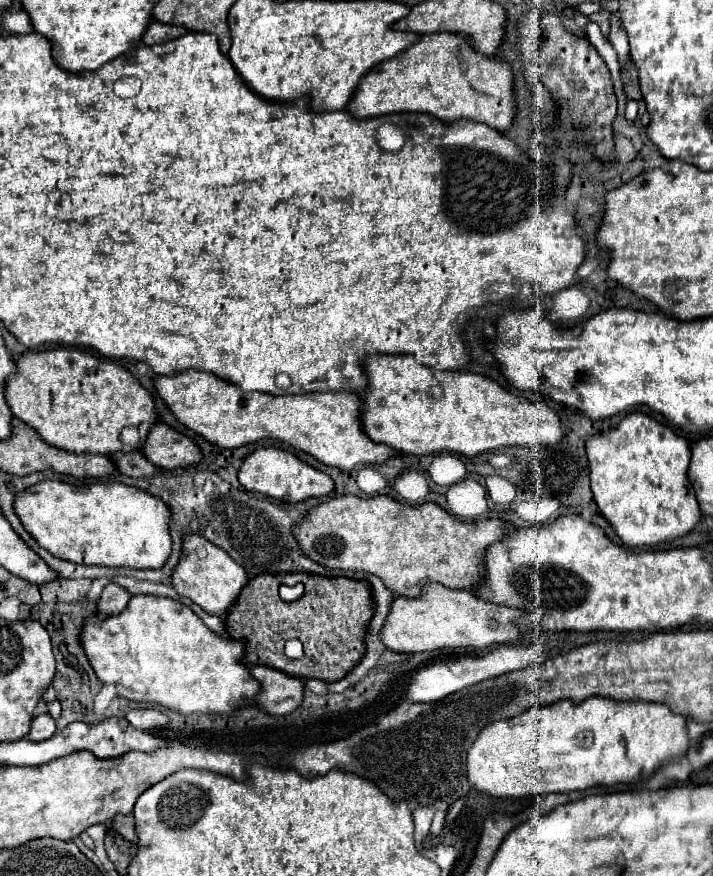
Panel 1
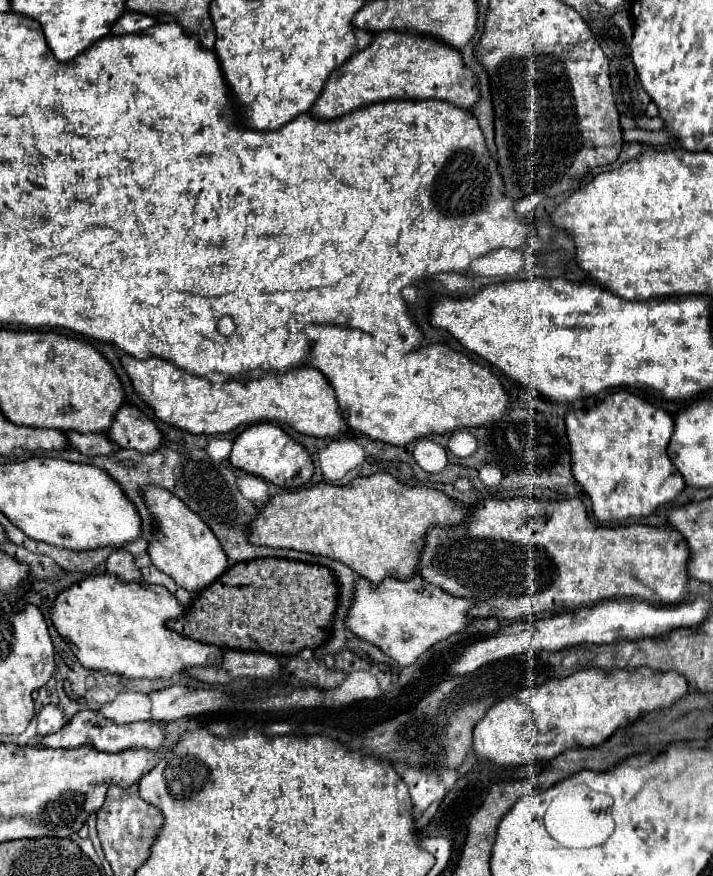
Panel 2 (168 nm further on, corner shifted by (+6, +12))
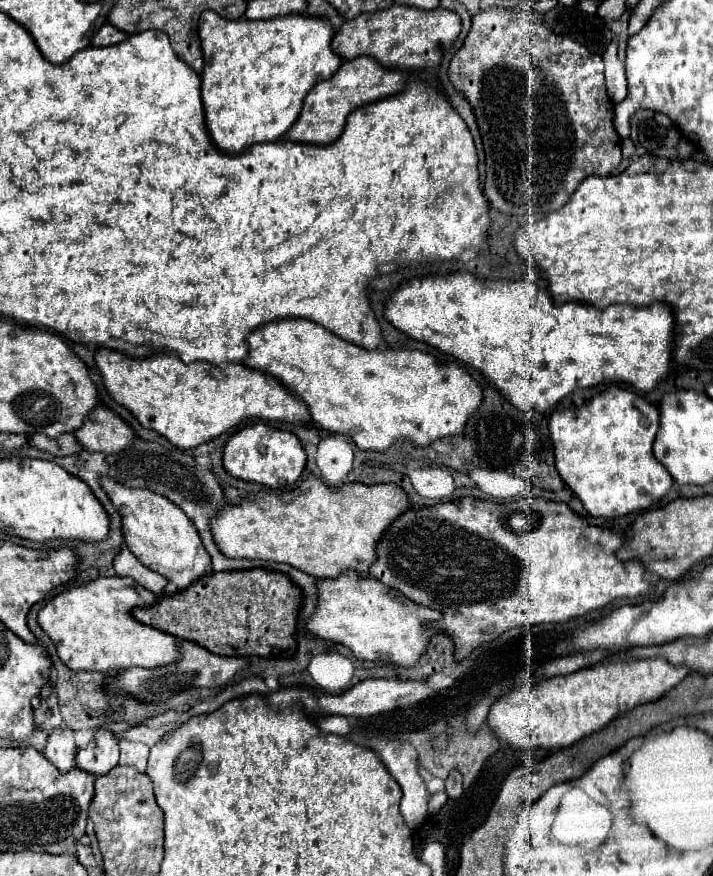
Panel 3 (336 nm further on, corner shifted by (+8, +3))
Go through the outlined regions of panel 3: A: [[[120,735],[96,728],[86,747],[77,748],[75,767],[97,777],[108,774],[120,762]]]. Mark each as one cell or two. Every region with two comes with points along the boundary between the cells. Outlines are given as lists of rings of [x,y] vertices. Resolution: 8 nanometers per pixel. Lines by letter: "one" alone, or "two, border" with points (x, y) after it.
A: one

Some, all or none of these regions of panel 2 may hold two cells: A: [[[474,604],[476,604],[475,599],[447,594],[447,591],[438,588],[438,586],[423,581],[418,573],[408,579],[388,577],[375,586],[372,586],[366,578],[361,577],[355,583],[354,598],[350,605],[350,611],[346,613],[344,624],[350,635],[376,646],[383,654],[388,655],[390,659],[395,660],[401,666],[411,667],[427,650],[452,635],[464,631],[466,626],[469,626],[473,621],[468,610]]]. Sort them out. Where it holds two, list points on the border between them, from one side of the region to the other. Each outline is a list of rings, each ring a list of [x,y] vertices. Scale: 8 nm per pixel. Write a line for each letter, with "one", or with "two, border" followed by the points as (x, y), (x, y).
A: one

